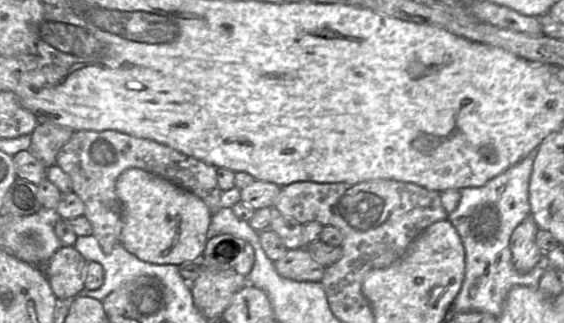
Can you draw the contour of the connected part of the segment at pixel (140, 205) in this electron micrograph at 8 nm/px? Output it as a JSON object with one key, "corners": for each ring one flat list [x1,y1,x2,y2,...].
{"corners":[[139,168,123,171,116,180,115,191,122,206,119,244,129,253,145,262,177,266,201,258,212,214,198,196]]}

